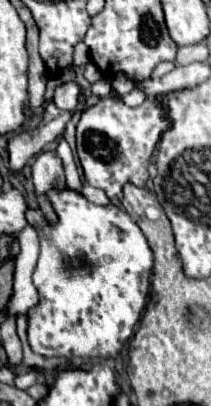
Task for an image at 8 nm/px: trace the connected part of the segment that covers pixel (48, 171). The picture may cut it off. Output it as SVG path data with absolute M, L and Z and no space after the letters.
M49 149L49 151L41 151L35 159L33 159L33 183L35 183L35 191L39 197L39 207L45 211L47 219L51 223L55 223L55 213L45 197L45 193L51 187L63 189L65 187L65 173L63 173L63 163L57 155L57 149Z

